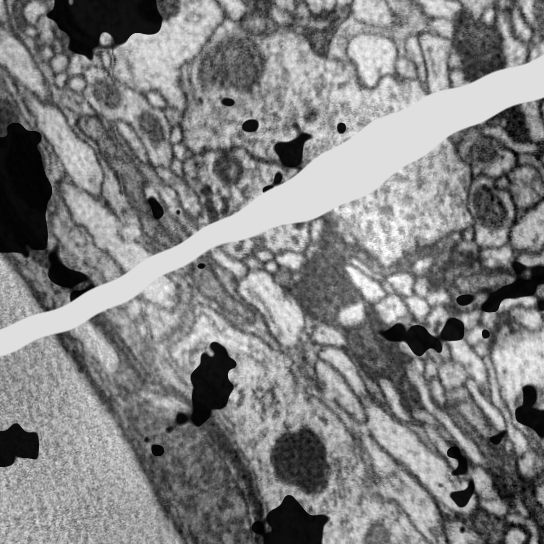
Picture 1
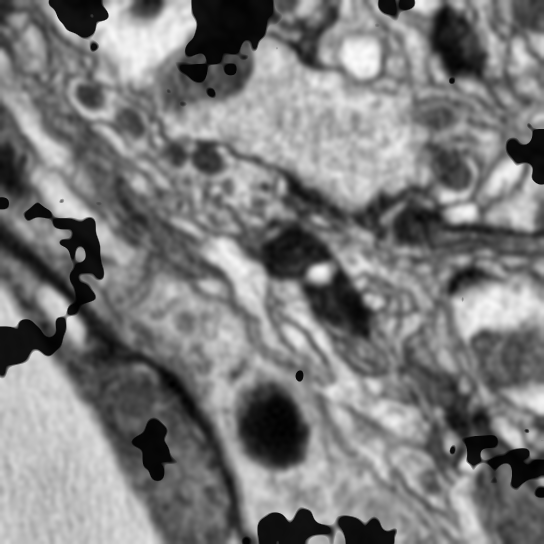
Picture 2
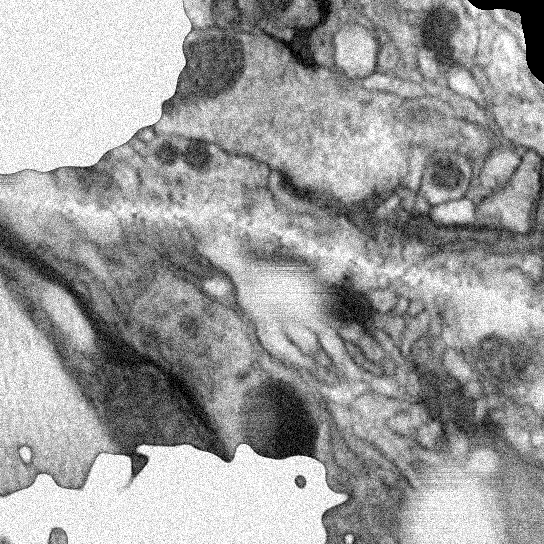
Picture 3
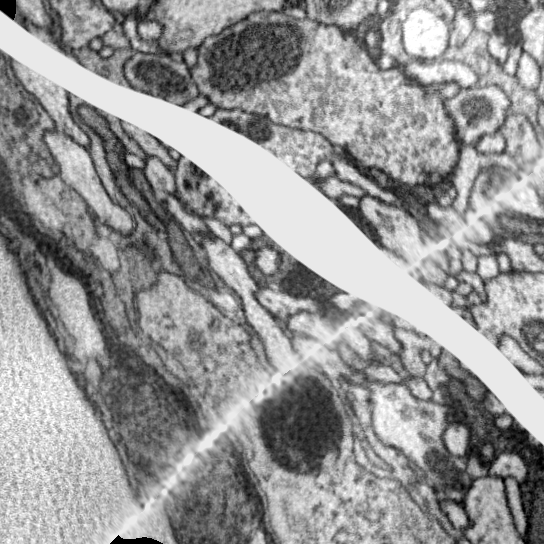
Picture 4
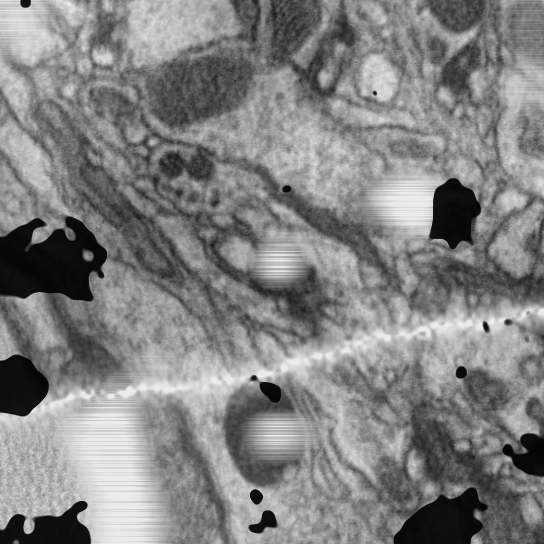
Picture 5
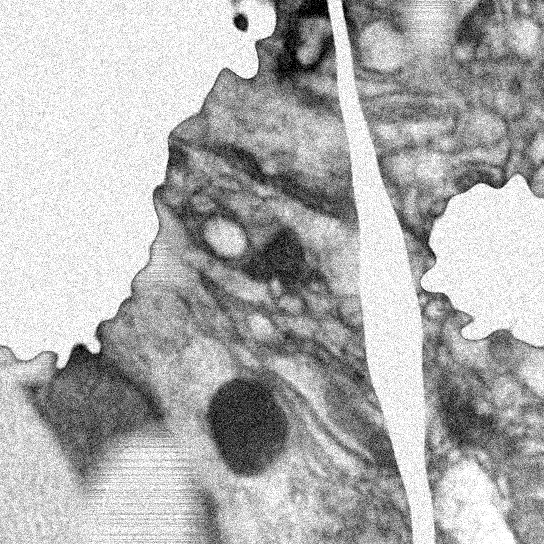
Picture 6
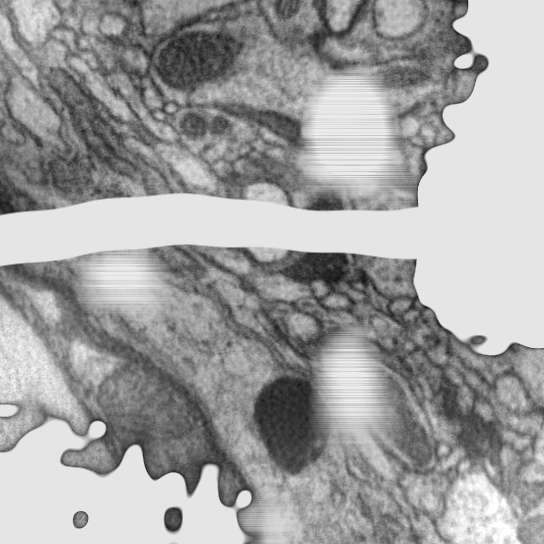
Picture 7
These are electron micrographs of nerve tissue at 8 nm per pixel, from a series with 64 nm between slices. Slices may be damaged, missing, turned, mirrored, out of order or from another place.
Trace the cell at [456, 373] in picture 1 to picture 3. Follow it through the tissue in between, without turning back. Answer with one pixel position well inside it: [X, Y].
[420, 327]

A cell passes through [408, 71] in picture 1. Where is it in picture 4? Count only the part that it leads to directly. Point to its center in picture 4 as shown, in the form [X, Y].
[464, 25]

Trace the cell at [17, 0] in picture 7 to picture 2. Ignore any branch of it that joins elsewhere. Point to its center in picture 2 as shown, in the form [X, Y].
[32, 46]

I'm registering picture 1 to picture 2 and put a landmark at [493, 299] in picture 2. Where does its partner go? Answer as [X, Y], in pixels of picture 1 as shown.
[533, 354]

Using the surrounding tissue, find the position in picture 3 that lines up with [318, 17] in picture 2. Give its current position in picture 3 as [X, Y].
[310, 15]

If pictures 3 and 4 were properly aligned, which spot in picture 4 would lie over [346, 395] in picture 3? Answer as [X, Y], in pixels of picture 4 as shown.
[372, 395]

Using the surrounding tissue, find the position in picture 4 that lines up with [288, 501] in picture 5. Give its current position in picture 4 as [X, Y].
[330, 486]

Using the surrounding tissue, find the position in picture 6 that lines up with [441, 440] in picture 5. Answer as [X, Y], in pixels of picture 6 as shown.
[464, 407]

